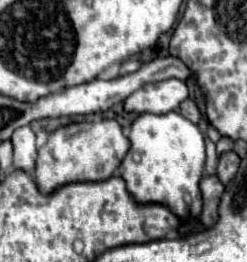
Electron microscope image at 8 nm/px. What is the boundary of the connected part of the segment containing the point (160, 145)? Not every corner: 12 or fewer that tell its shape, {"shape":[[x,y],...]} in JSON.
{"shape":[[140,114],[120,164],[140,204],[198,218],[204,134]]}

